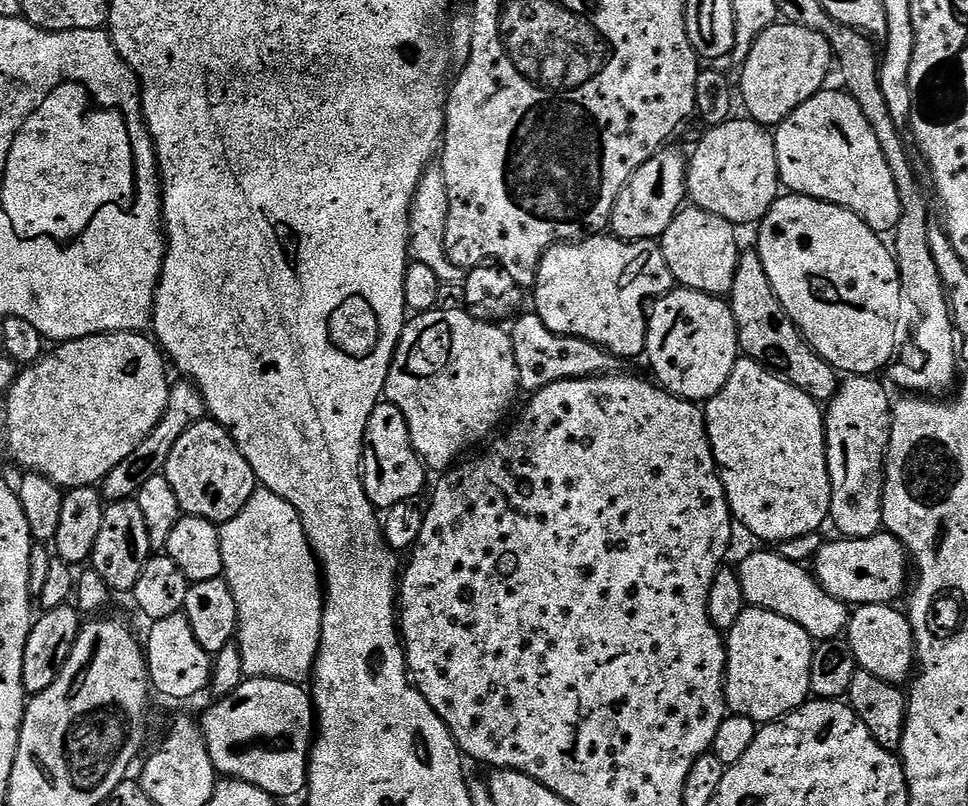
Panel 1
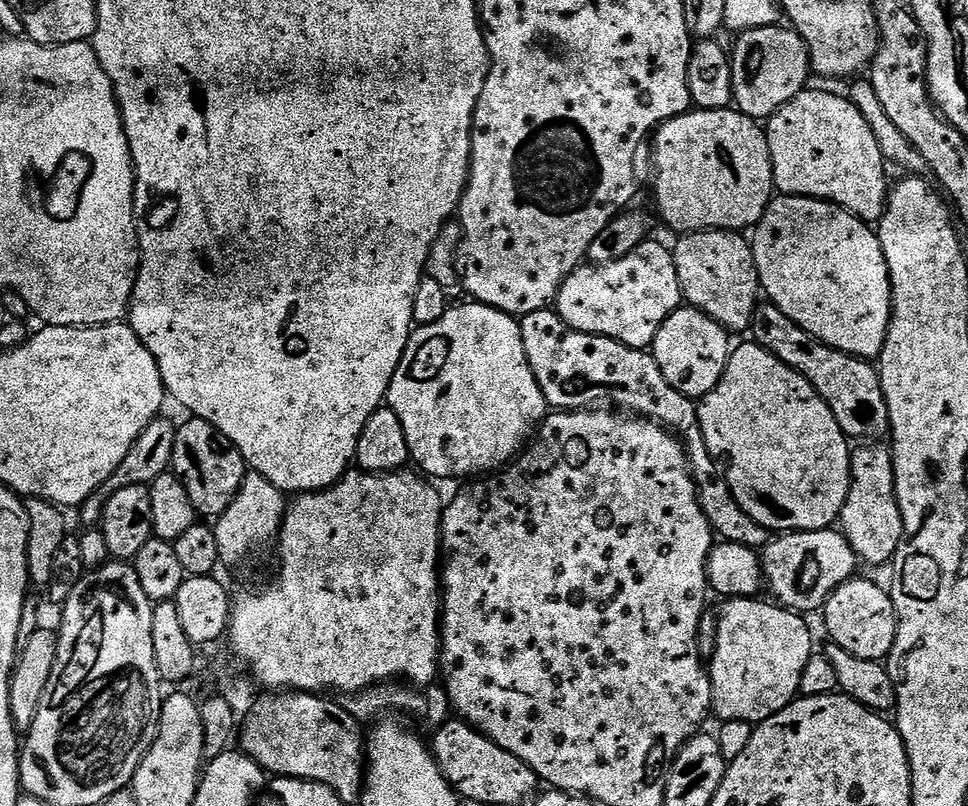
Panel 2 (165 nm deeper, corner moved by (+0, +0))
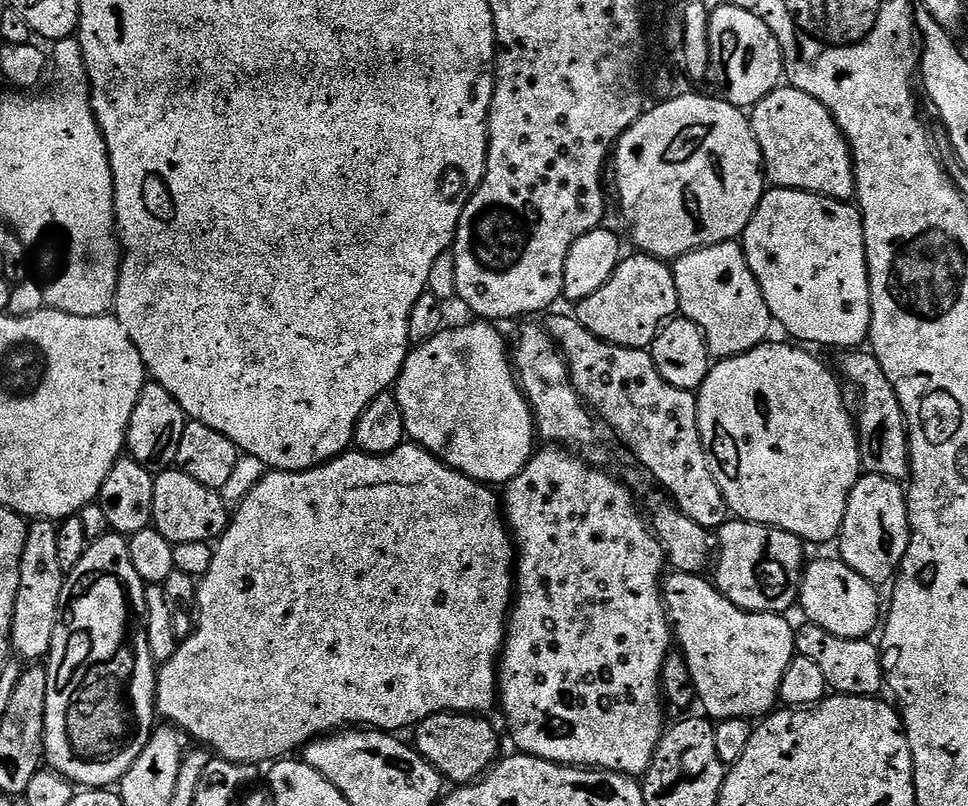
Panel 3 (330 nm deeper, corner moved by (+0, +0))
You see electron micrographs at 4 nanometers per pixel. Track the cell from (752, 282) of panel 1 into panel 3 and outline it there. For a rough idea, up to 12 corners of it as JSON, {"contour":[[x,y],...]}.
{"contour":[[868,350],[840,360],[865,473],[912,474],[904,411]]}

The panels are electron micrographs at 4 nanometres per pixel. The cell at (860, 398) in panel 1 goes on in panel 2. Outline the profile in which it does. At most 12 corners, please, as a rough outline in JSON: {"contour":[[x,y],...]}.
{"contour":[[891,451],[852,452],[838,524],[863,563],[904,539]]}

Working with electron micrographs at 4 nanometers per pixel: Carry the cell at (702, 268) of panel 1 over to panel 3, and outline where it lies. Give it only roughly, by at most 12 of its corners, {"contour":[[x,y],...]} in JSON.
{"contour":[[739,243],[671,270],[679,315],[713,357],[769,339],[772,312]]}

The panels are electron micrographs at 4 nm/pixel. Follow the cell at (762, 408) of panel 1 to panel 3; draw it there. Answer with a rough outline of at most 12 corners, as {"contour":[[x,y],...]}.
{"contour":[[800,346],[717,359],[698,430],[731,515],[839,537],[842,380]]}

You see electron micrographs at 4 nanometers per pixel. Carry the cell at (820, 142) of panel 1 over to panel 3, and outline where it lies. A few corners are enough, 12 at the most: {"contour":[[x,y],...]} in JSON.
{"contour":[[791,86],[750,119],[767,179],[856,195],[852,149],[830,110]]}

